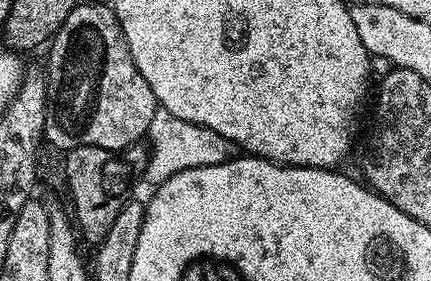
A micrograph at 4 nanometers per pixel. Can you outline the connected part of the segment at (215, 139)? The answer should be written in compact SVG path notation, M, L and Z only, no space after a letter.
M156 108L153 120L149 120L146 141L151 142L151 159L147 162L143 174L147 177L148 187L154 188L169 176L177 176L177 172L185 172L189 168L209 168L232 157L233 147L225 136L213 132L213 128L205 128L201 124L193 124L189 120L181 120L181 116L173 116L173 112Z

